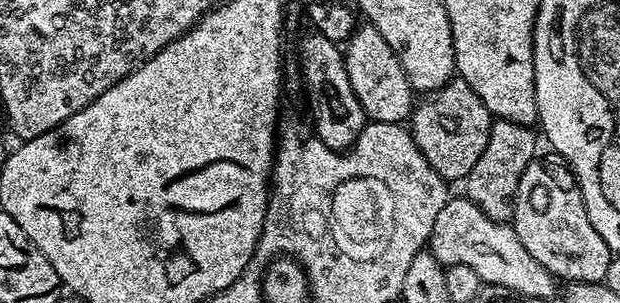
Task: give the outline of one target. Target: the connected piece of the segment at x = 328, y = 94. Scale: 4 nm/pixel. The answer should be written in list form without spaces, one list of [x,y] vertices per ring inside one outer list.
[[[308,31],[299,41],[297,60],[305,94],[307,93],[307,105],[311,108],[311,121],[315,124],[314,136],[330,149],[336,151],[350,149],[369,123],[369,118],[361,107],[357,95],[353,95],[353,83],[349,83],[344,50],[336,42],[325,39],[325,35]]]

